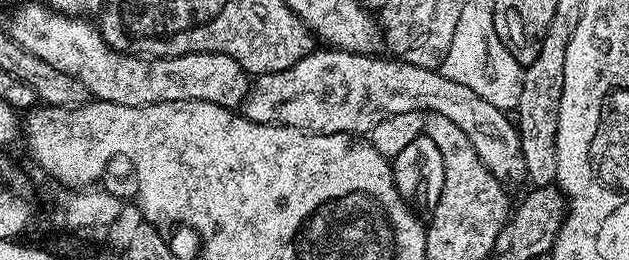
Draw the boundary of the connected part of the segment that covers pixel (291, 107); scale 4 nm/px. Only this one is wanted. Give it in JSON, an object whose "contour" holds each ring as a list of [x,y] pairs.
{"contour":[[[336,48],[314,49],[306,58],[300,58],[291,68],[283,72],[260,75],[252,83],[249,97],[243,103],[243,113],[252,122],[262,122],[265,126],[290,126],[303,130],[307,134],[352,134],[368,135],[383,120],[391,116],[399,116],[403,112],[420,110],[439,116],[447,116],[451,124],[463,128],[465,135],[471,140],[471,148],[479,156],[479,160],[503,184],[526,181],[523,164],[523,148],[521,134],[517,131],[514,119],[495,104],[487,104],[483,96],[475,96],[471,88],[463,88],[463,84],[455,84],[445,78],[437,70],[428,70],[422,66],[412,66],[400,60],[379,58],[372,54],[357,54]]]}

